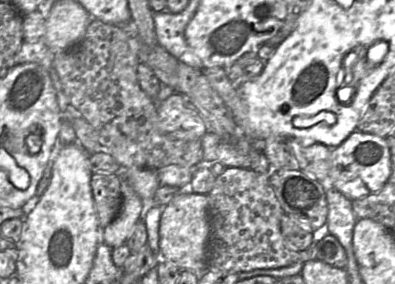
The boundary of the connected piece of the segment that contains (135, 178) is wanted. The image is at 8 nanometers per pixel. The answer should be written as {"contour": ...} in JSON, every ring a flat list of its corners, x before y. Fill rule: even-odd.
{"contour":[[138,167,123,168,120,175,127,179,131,187,141,198,143,210,140,214,140,220,144,221,147,211,158,206,153,201,156,190,161,186,156,174,157,169,145,169]]}

